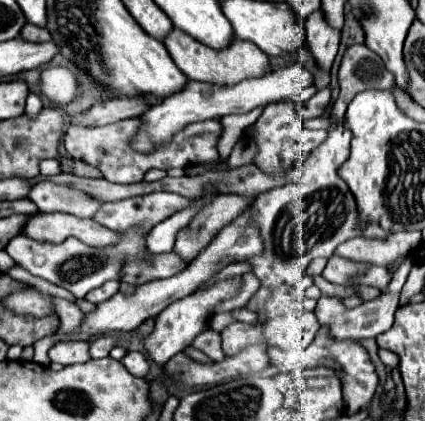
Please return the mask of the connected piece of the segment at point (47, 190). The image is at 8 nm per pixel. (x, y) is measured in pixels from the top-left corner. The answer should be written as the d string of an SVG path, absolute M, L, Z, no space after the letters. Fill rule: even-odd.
M43 181L35 185L27 195L41 211L69 211L77 217L93 217L101 201L89 197L85 191L77 191L65 185Z

